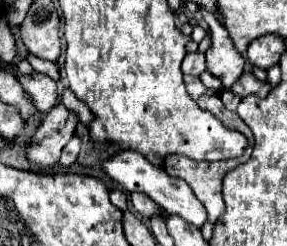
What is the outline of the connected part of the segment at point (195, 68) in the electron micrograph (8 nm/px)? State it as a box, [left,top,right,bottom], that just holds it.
[182,52,206,76]

